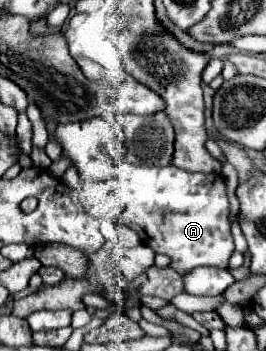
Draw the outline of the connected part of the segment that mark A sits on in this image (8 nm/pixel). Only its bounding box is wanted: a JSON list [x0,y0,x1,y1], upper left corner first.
[56,111,234,275]

